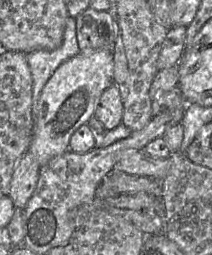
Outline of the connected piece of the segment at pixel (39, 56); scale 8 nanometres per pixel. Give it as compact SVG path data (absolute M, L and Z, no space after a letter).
M68 16L63 42L55 50L35 50L27 54L27 62L32 75L32 136L34 136L38 116L38 101L43 87L55 70L69 58L80 53L76 35L76 21Z

